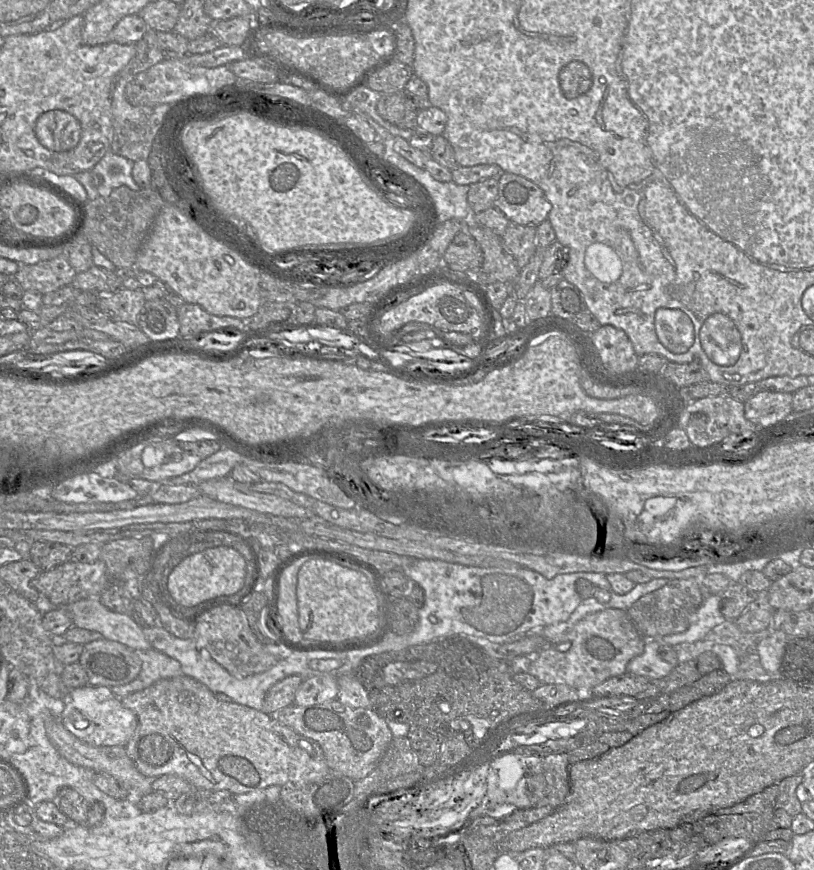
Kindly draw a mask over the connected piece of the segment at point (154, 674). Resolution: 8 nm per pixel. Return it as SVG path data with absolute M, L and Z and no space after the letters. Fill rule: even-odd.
M155 649L135 651L141 660L141 672L133 681L127 684L110 687L113 694L119 698L141 691L159 680L184 675L180 663L164 653Z

